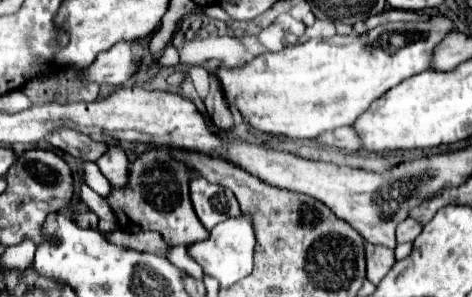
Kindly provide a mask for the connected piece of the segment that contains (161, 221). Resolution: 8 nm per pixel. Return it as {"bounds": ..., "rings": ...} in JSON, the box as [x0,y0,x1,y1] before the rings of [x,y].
{"bounds":[106,151,208,245],"rings":[[[146,151],[142,153],[132,165],[130,165],[130,181],[126,189],[112,189],[110,197],[106,201],[114,209],[118,223],[122,229],[126,229],[124,219],[128,217],[132,223],[140,225],[142,229],[158,231],[168,245],[190,245],[196,241],[204,241],[208,237],[208,231],[204,225],[200,225],[200,219],[196,217],[192,209],[192,201],[188,195],[188,167],[184,163],[178,163],[164,151]]]}

